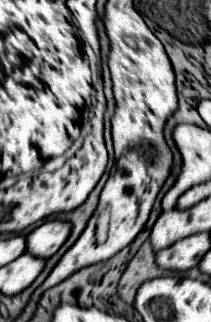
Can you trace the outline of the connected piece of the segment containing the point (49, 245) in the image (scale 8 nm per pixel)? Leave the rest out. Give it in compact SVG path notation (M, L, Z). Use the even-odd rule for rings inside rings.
M59 219L45 221L27 235L27 253L49 259L67 241L69 233L71 233L71 223Z

